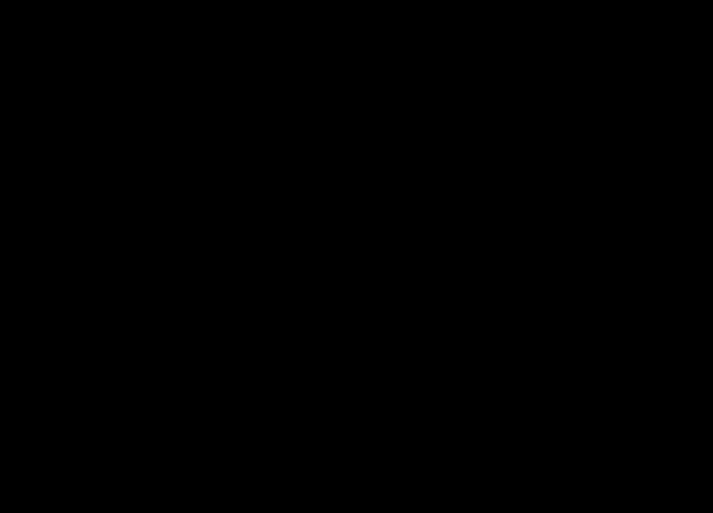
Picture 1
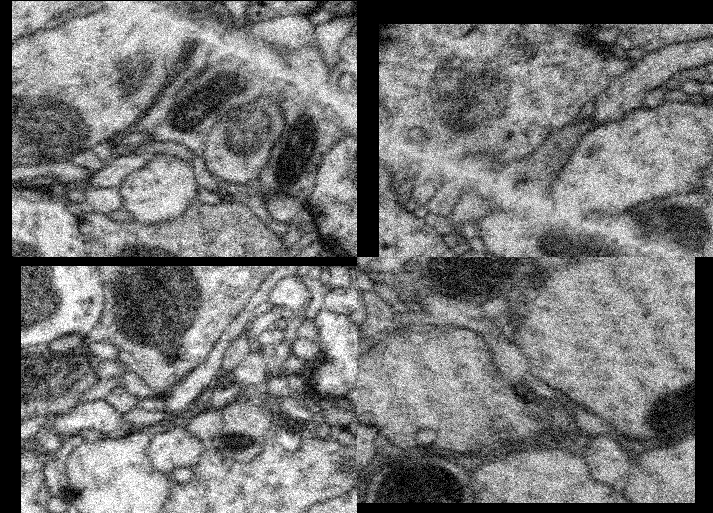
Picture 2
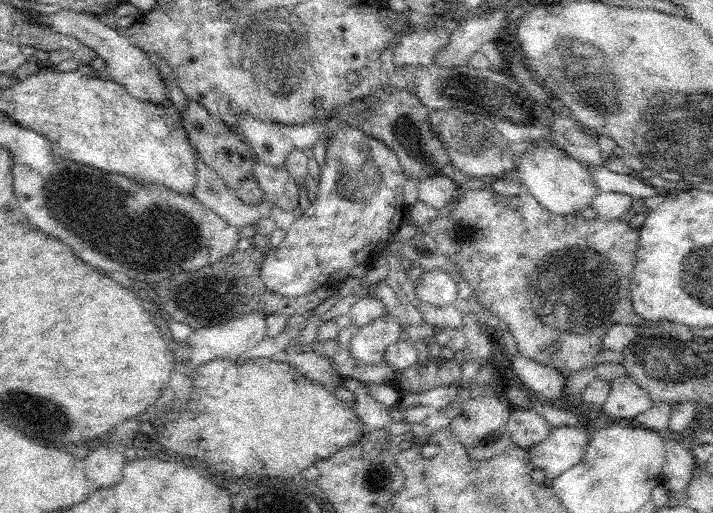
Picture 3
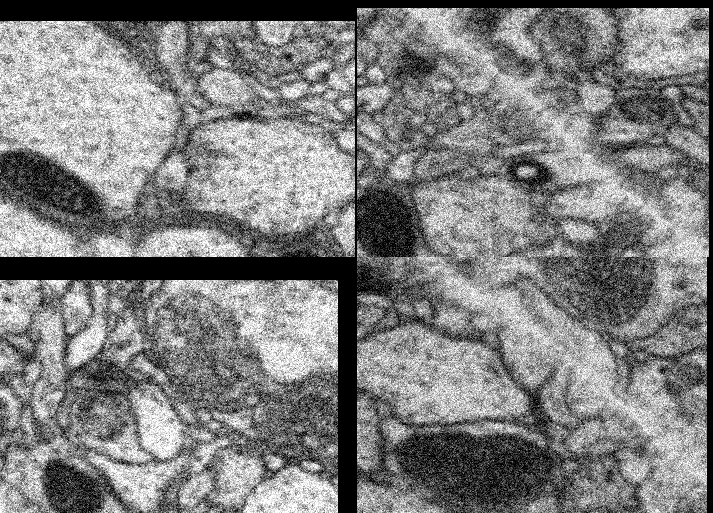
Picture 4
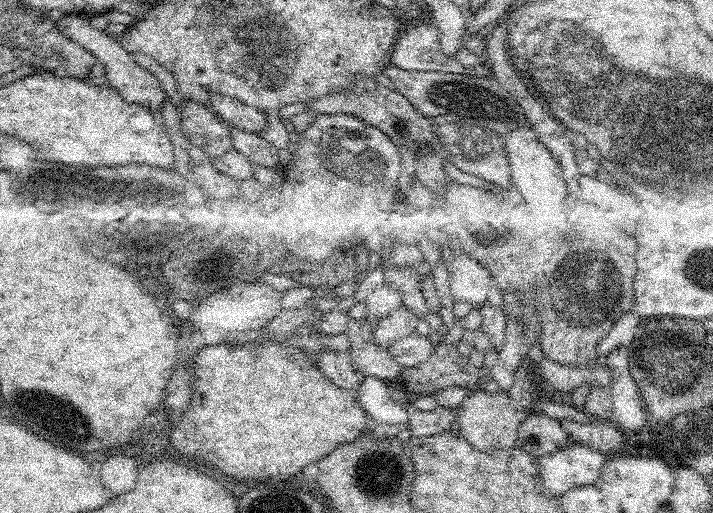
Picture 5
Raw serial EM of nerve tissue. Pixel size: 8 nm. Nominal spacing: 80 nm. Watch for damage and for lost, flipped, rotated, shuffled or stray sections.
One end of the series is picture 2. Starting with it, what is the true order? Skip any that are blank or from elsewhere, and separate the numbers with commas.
2, 3, 5, 4

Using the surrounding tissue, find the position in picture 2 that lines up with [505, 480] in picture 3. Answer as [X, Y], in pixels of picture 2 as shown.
[220, 479]

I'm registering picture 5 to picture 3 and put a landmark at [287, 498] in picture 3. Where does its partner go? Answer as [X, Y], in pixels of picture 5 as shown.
[284, 498]

